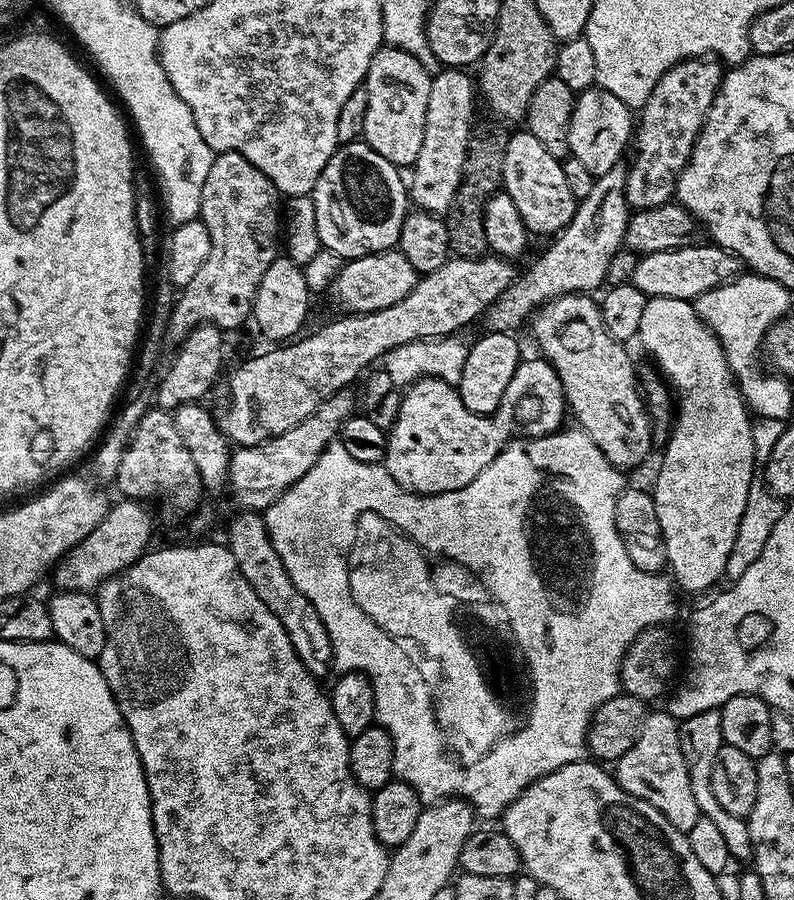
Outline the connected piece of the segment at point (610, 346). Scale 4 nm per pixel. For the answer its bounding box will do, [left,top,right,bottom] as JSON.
[530,292,654,470]

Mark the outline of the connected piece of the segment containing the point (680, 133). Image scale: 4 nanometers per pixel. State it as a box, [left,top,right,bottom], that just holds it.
[626,58,724,209]

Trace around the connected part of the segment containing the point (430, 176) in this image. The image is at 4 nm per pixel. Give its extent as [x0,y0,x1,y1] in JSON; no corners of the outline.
[410,67,478,213]

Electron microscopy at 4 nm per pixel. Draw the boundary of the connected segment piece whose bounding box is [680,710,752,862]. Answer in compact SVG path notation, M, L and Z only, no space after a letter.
M719 711L699 712L690 718L686 718L680 724L680 749L686 762L686 770L690 774L690 790L694 790L694 802L698 802L698 810L701 816L710 818L714 826L718 826L722 838L726 841L726 850L730 850L732 860L752 860L752 843L750 842L750 830L745 817L729 814L724 807L714 798L714 789L710 787L710 774L714 770L714 757L724 744L722 738L722 718Z

